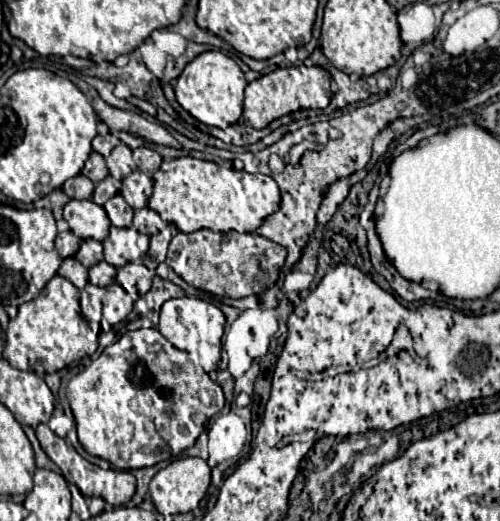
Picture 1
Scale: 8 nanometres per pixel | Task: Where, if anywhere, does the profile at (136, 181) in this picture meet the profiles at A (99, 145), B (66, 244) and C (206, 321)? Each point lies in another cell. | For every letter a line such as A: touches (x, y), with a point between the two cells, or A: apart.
A: apart
B: apart
C: apart

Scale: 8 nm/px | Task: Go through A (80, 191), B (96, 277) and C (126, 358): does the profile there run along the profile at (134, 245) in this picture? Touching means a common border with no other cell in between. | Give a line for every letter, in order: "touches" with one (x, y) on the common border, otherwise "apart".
A: apart
B: touches (110, 264)
C: apart

